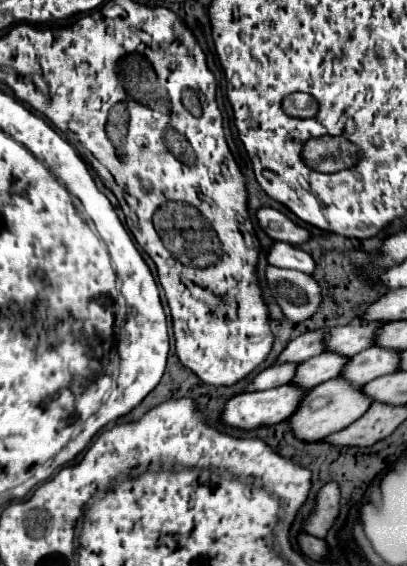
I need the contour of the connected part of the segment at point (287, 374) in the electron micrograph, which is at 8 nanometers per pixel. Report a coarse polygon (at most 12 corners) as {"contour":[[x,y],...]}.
{"contour":[[298,364],[272,366],[260,372],[246,390],[268,390],[290,384]]}

